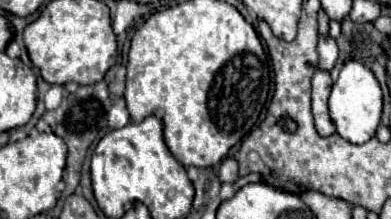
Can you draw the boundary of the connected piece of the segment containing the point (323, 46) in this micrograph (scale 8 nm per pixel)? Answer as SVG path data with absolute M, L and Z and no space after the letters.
M320 36L320 40L318 40L318 54L320 54L318 68L330 72L334 68L334 64L336 64L336 58L338 58L336 40L330 38L330 36Z

